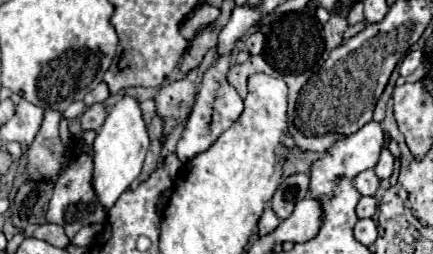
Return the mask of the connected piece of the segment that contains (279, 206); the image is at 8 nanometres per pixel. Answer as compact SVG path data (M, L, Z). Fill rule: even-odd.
M294 173L280 183L272 197L272 209L280 219L290 217L294 205L308 195L308 181L306 173Z

